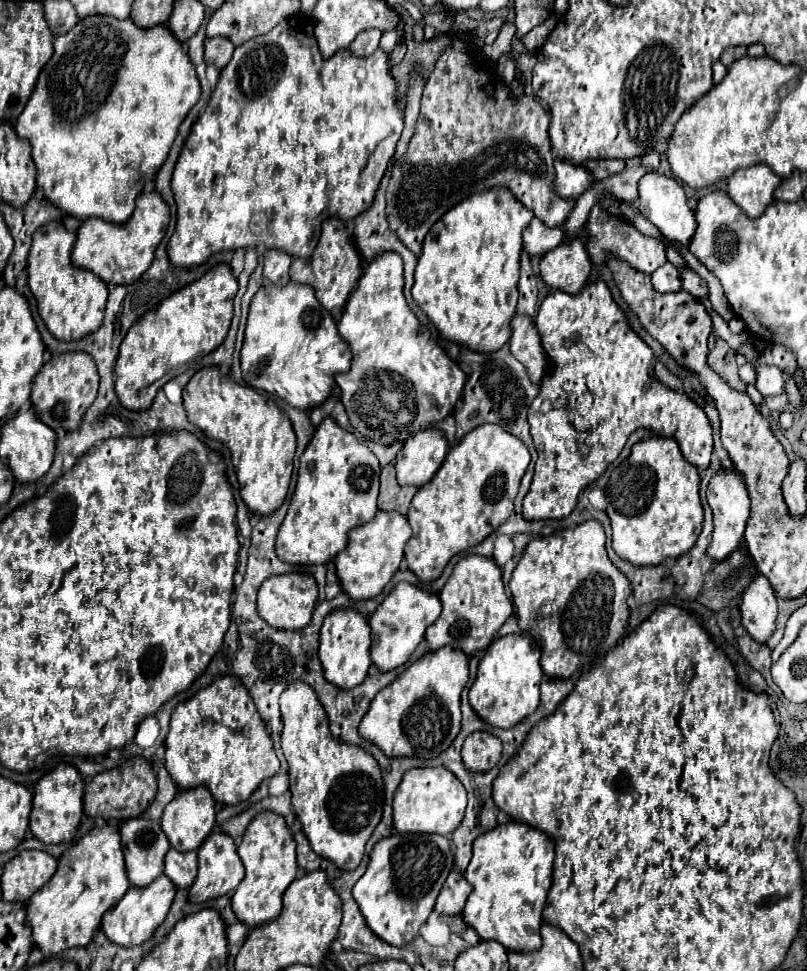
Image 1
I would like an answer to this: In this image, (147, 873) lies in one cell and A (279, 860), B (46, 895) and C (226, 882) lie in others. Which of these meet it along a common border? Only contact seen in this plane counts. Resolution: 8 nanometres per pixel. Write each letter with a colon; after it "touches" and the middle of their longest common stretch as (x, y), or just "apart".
A: apart
B: touches (123, 856)
C: apart

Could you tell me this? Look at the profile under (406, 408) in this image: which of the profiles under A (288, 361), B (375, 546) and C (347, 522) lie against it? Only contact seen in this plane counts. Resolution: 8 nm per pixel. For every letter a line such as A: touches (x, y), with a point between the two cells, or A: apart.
A: touches (350, 351)
B: apart
C: touches (358, 435)

